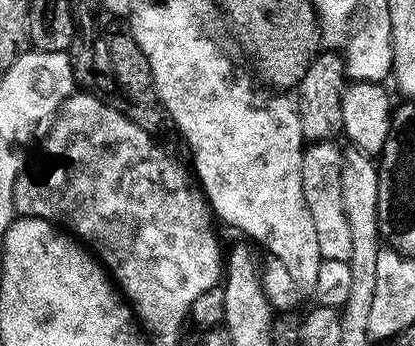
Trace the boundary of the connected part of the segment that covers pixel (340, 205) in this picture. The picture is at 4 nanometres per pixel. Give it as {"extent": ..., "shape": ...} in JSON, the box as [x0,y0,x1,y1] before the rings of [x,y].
{"extent":[304,141,352,261],"shape":[[[337,141],[315,142],[304,156],[304,200],[308,200],[308,212],[316,224],[316,237],[320,240],[320,252],[328,261],[352,260],[352,230],[348,228],[348,218],[344,212],[344,192],[342,191],[342,167],[344,150]]]}

